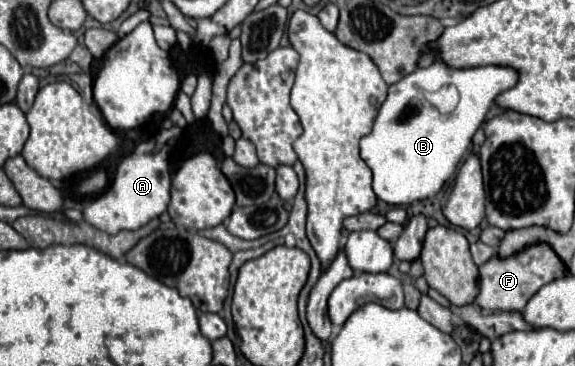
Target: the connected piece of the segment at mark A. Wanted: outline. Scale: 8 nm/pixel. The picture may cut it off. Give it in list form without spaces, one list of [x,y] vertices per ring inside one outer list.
[[[165,144],[159,152],[141,154],[141,156],[125,156],[113,176],[113,184],[107,192],[91,200],[85,210],[83,218],[93,224],[95,228],[117,234],[121,230],[137,230],[145,226],[149,220],[161,216],[171,200],[171,172],[169,172],[169,146]]]

